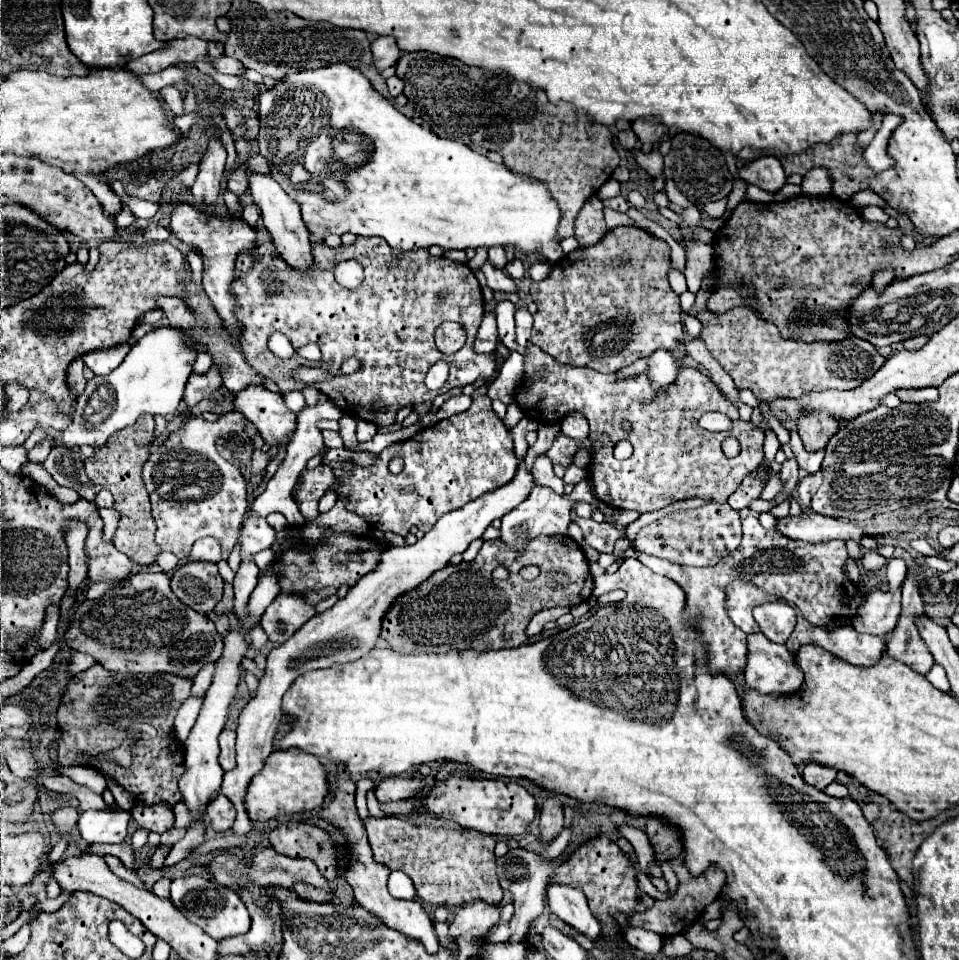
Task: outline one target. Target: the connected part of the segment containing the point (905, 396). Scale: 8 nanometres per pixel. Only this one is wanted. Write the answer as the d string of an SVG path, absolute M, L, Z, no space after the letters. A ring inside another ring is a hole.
M928 386L928 388L910 388L910 390L898 390L896 396L902 400L902 402L932 402L936 400L938 396L938 390L934 386Z

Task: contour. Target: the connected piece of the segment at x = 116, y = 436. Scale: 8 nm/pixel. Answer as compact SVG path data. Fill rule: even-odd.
M150 414L140 416L132 428L124 428L120 432L114 432L108 438L108 444L104 448L94 448L94 456L86 458L86 476L100 484L102 488L110 490L114 496L114 510L120 512L120 522L114 534L114 546L124 552L134 564L138 566L150 566L156 562L158 554L162 552L160 546L154 542L154 520L150 512L150 496L144 488L142 480L142 466L150 456L150 446L154 442L154 418Z

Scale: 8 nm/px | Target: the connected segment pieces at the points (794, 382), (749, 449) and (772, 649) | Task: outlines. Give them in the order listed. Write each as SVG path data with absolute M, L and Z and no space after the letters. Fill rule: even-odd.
M692 306L688 314L702 322L700 338L706 342L710 354L732 376L736 390L750 390L758 400L772 402L776 398L798 398L806 392L822 392L830 388L852 390L884 364L878 350L870 342L856 336L846 336L838 342L812 344L782 338L774 324L758 318L746 306L730 308L720 316L708 308L698 312Z
M530 346L524 358L524 382L518 388L518 406L526 416L538 422L560 422L572 412L582 412L588 418L590 440L594 442L588 480L600 502L620 510L644 514L686 498L726 502L742 478L754 472L764 460L764 432L752 426L752 422L740 420L732 402L706 374L694 368L682 368L676 384L664 396L652 396L652 384L648 384L646 374L618 380L614 372L598 374L588 368L556 364L552 356ZM544 368L548 368L548 374L540 376ZM646 398L652 398L652 402L642 402ZM704 412L722 412L730 416L732 428L728 432L708 432L700 428L698 420ZM622 420L630 422L628 432L622 430ZM602 434L610 438L606 446L600 442ZM726 436L738 438L742 446L740 456L734 460L728 460L720 450ZM622 438L630 440L634 446L634 454L628 460L616 460L612 456L614 444Z
M748 634L746 684L762 694L792 694L802 680L804 674L784 644L774 644L764 634Z

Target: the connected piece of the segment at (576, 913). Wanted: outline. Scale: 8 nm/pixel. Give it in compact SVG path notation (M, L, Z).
M550 884L548 886L548 906L550 910L576 928L580 934L584 934L590 940L600 940L600 922L592 916L588 902L584 900L582 892L572 886L562 884Z

